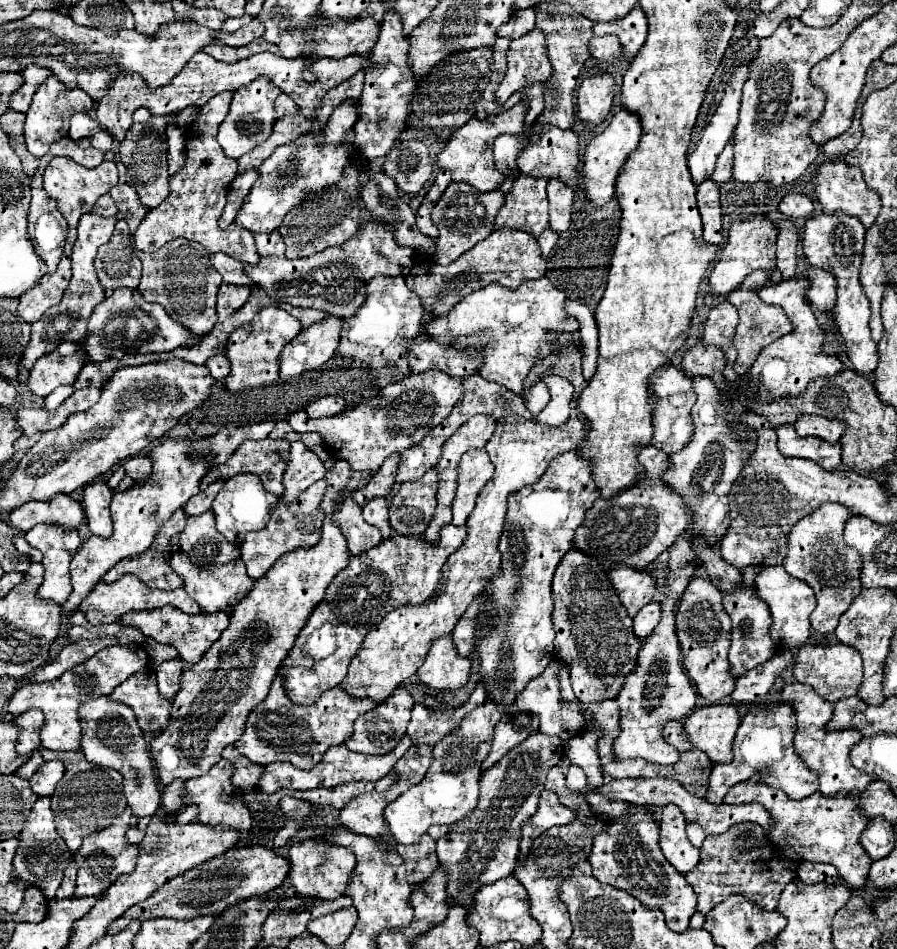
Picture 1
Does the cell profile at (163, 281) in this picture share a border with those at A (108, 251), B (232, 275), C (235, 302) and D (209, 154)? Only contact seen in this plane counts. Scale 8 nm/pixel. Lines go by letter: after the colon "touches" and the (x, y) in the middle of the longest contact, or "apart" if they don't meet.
A: touches (141, 262)
B: touches (215, 268)
C: touches (216, 302)
D: touches (189, 240)

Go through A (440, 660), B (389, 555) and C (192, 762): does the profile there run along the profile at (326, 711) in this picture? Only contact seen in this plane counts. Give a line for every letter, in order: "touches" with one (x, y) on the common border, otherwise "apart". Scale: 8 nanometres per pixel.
A: apart
B: touches (302, 704)
C: touches (253, 708)

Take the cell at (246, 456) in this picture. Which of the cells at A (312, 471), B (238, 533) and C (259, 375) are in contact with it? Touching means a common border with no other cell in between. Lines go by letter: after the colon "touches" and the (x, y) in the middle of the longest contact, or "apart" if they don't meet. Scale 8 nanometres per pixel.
A: touches (285, 470)
B: touches (259, 478)
C: apart

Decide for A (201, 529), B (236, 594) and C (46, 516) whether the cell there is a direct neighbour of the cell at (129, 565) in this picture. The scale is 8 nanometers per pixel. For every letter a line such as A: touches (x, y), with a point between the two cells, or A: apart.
A: touches (185, 525)
B: touches (175, 571)
C: apart

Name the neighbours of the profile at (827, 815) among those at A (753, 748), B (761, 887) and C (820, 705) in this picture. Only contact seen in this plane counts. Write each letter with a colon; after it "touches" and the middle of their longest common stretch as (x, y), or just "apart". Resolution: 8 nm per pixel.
A: touches (771, 786)
B: touches (775, 848)
C: touches (838, 794)

